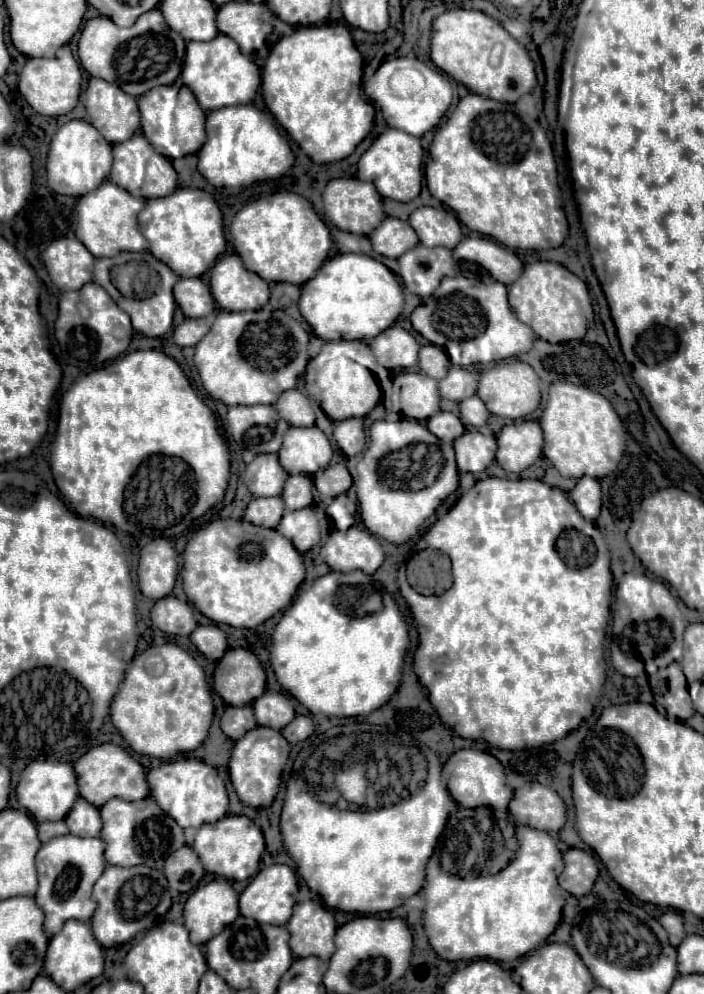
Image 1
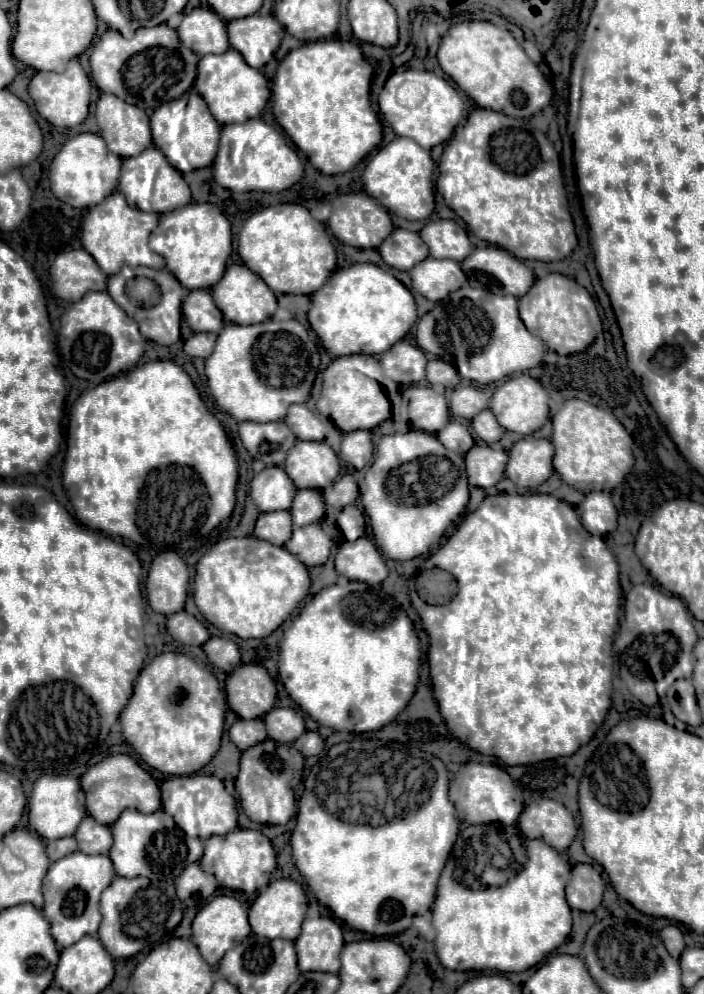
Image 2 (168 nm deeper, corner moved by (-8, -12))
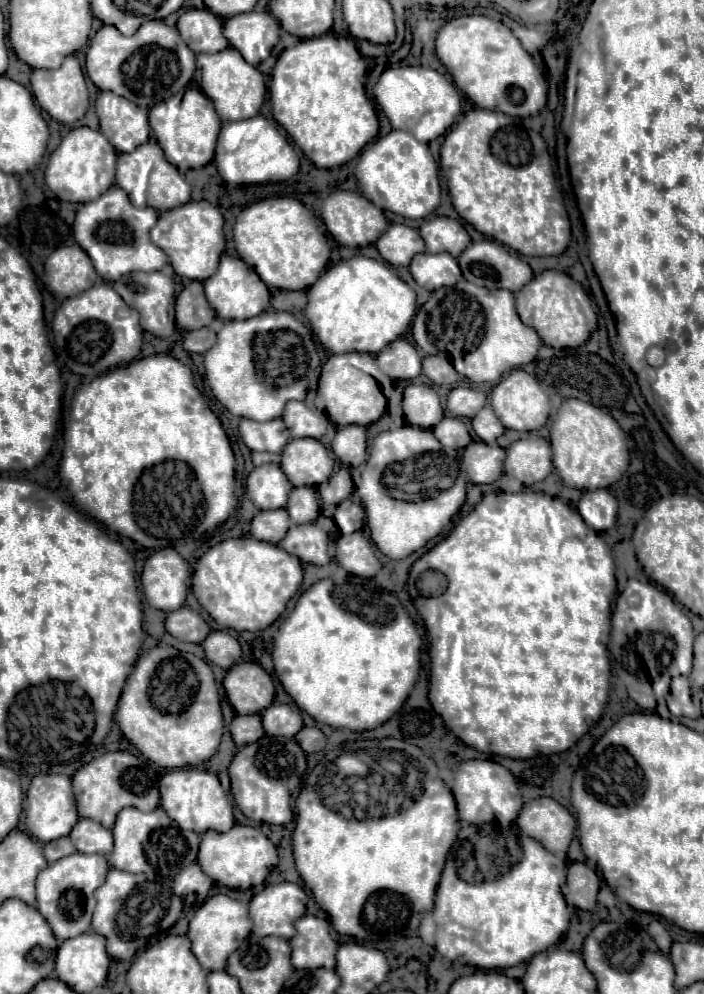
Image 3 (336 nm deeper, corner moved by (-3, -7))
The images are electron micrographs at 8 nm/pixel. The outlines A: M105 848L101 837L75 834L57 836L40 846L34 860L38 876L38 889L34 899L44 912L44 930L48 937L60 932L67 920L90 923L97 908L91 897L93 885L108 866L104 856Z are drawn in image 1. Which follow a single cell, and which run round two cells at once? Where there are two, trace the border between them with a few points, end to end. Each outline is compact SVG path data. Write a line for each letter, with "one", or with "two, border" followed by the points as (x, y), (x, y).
A: one

